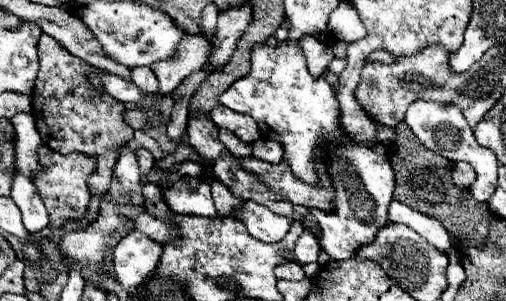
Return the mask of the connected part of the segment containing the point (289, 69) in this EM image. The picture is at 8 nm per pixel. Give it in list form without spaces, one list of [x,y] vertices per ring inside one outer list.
[[[255,45],[251,72],[233,82],[225,90],[225,94],[219,96],[219,104],[235,112],[249,114],[257,122],[263,138],[279,140],[285,150],[283,158],[291,164],[291,170],[307,184],[315,184],[317,178],[313,168],[313,152],[317,148],[327,152],[329,174],[335,186],[335,210],[311,210],[311,214],[321,226],[319,244],[331,260],[351,258],[361,246],[371,244],[379,228],[387,226],[389,220],[413,228],[443,254],[449,256],[453,252],[449,234],[439,220],[429,218],[397,200],[391,202],[395,182],[385,148],[367,148],[363,144],[351,144],[349,136],[345,136],[339,128],[339,104],[335,98],[335,90],[325,80],[311,78],[301,48]]]

